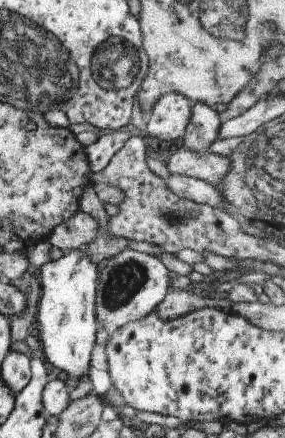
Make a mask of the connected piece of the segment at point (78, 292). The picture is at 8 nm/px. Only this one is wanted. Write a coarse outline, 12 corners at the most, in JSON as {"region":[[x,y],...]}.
{"region":[[80,248],[33,270],[42,355],[74,385],[95,344],[101,264]]}

